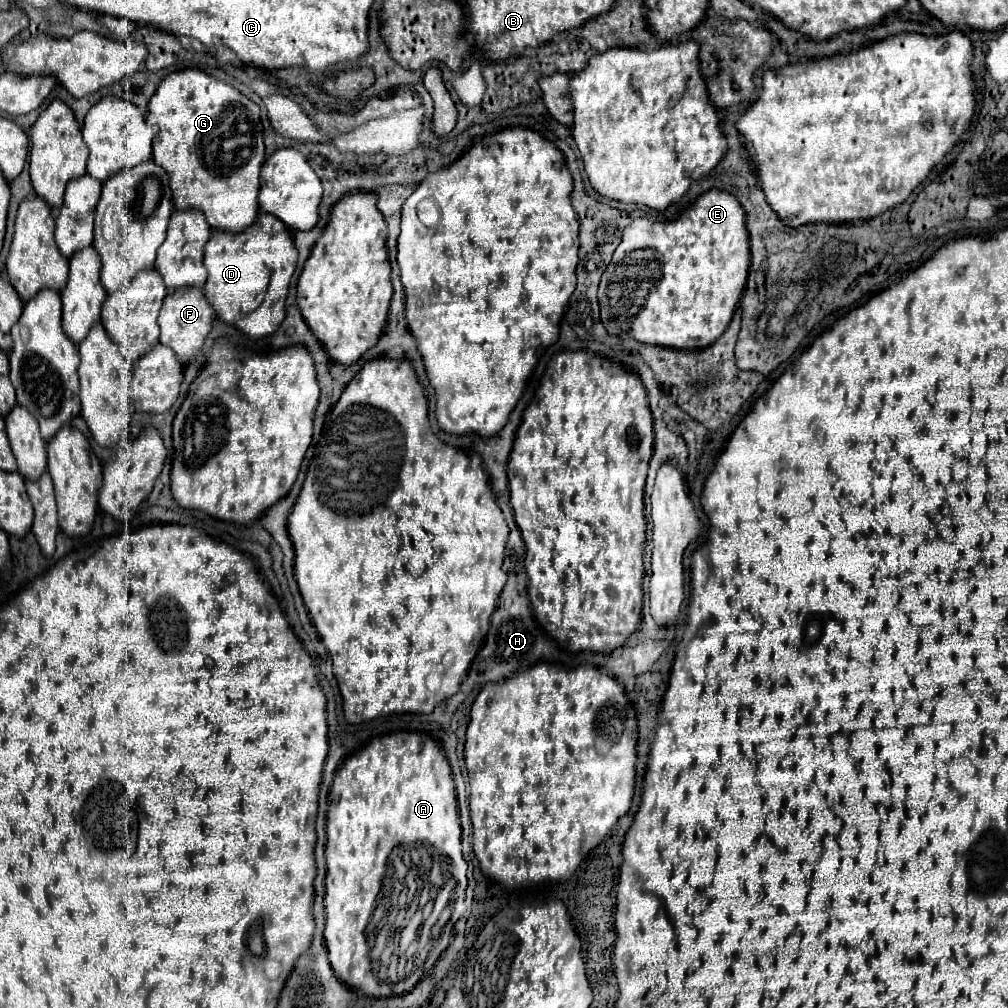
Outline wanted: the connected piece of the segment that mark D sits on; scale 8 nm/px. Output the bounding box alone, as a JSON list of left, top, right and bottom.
[203,212,297,338]

